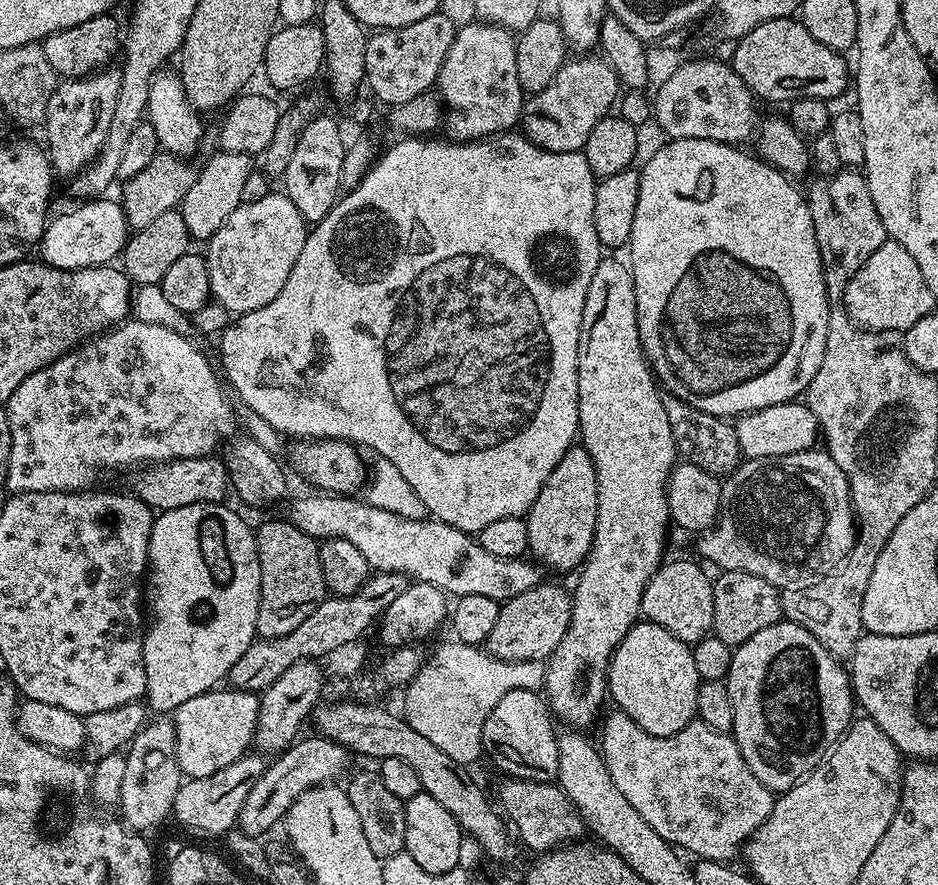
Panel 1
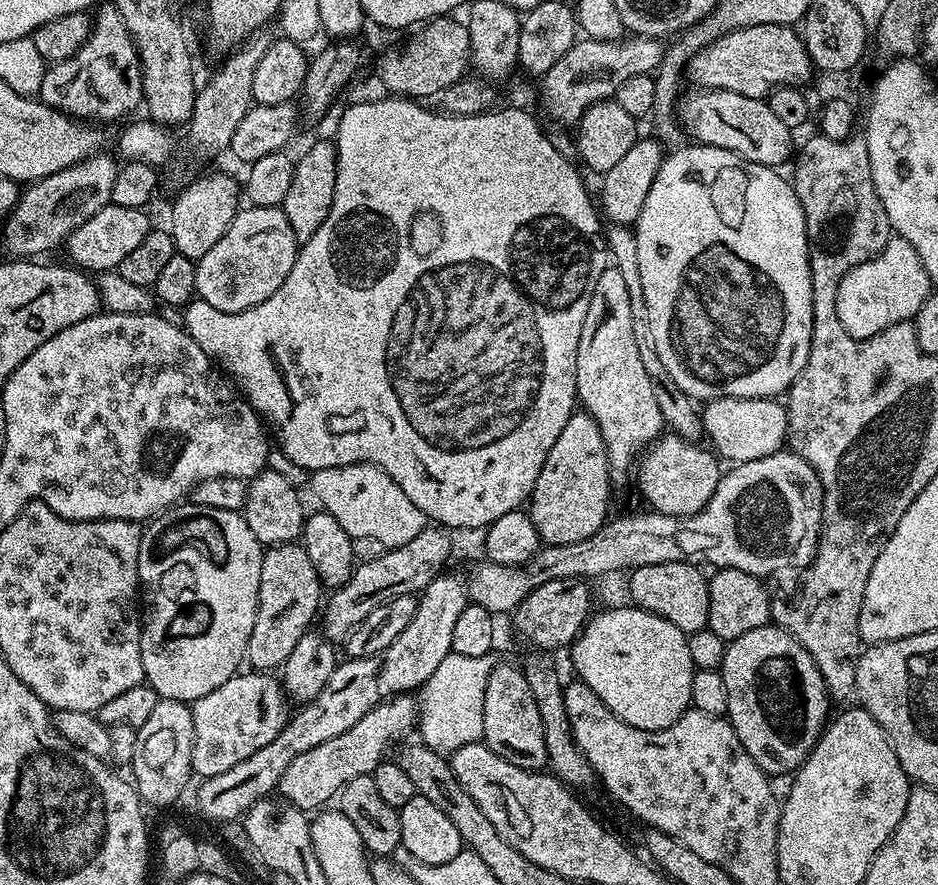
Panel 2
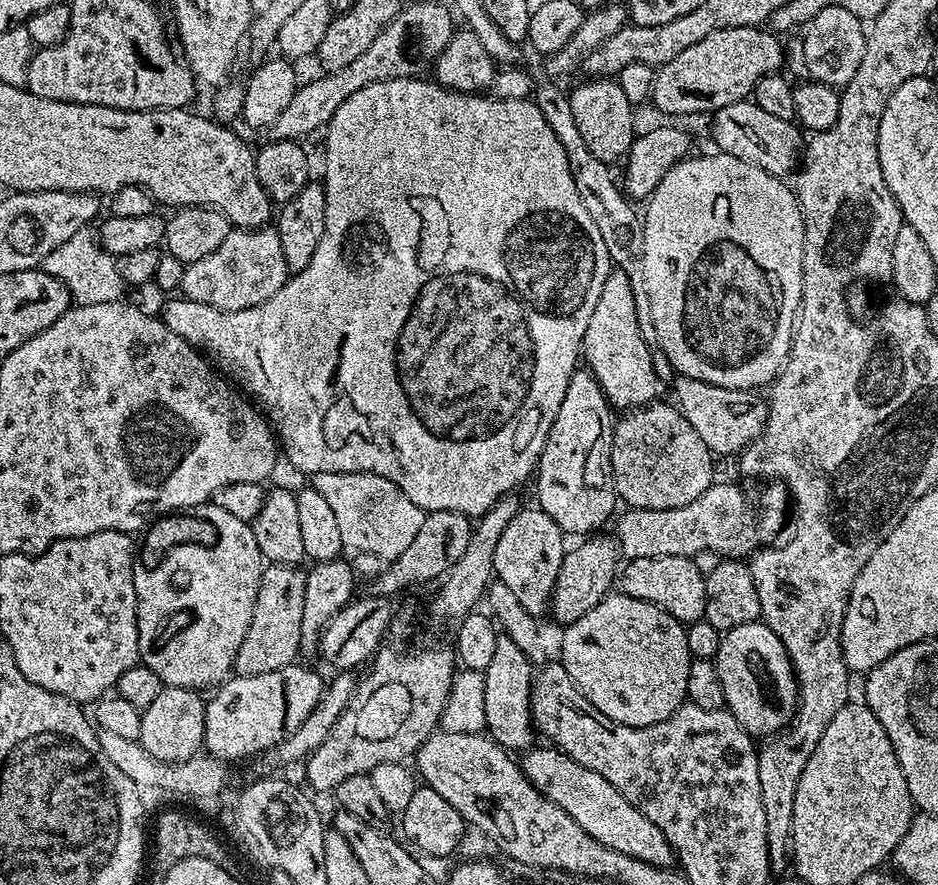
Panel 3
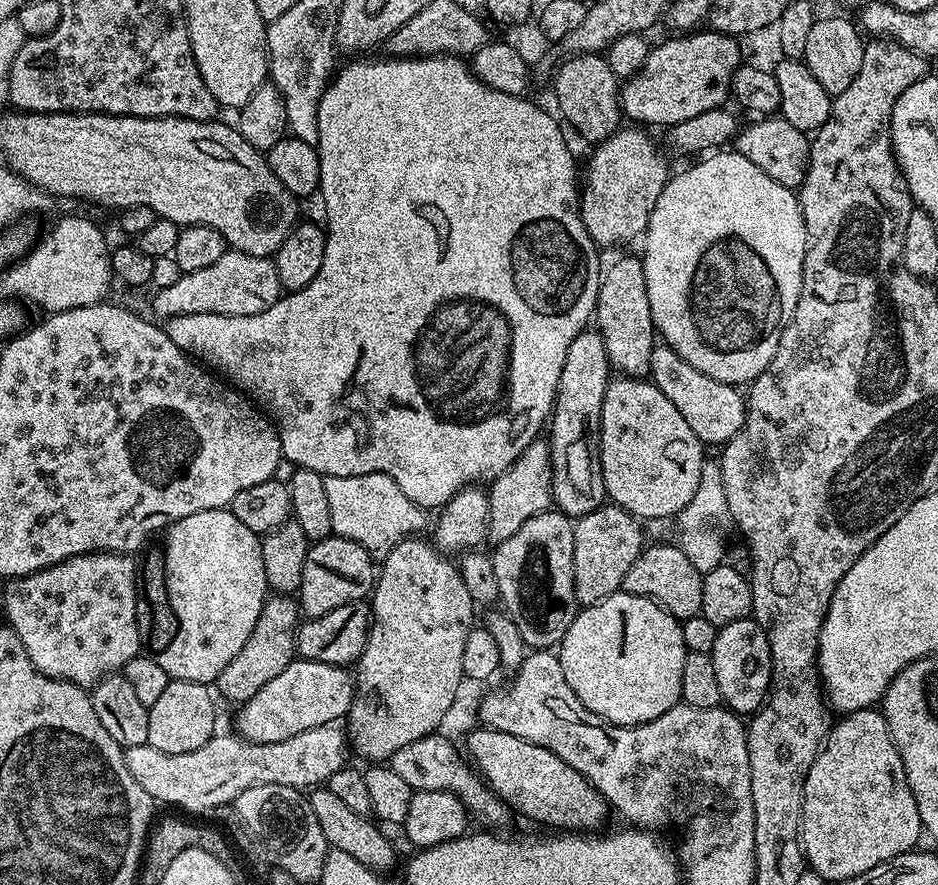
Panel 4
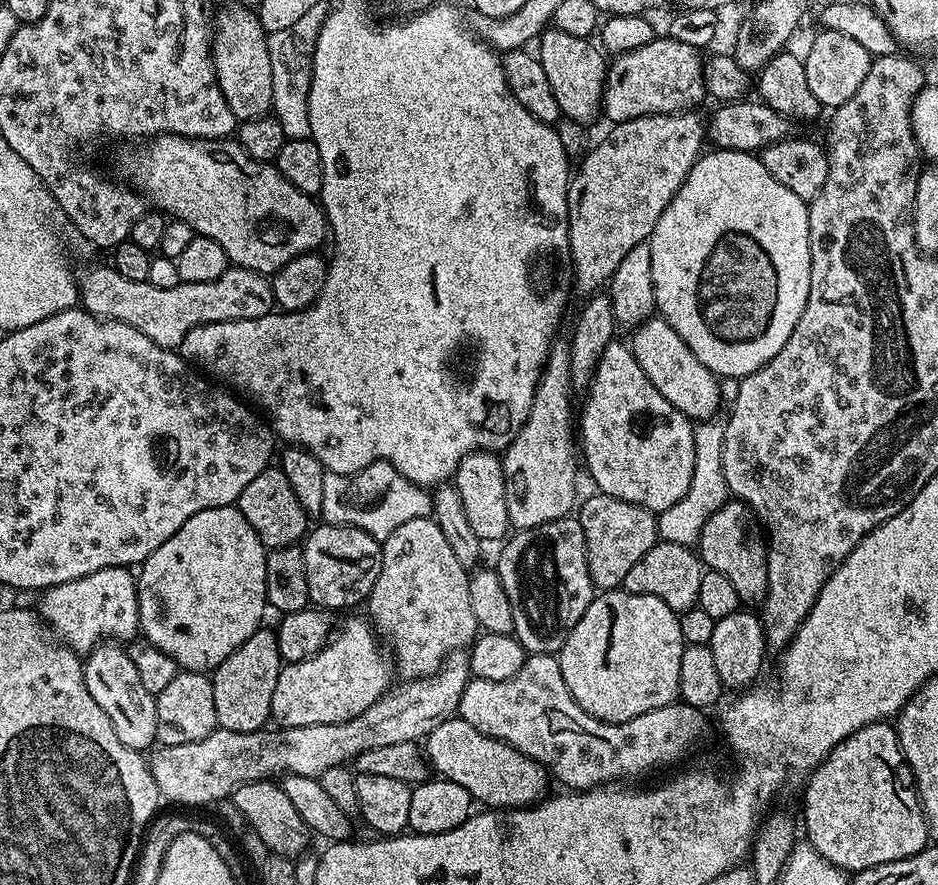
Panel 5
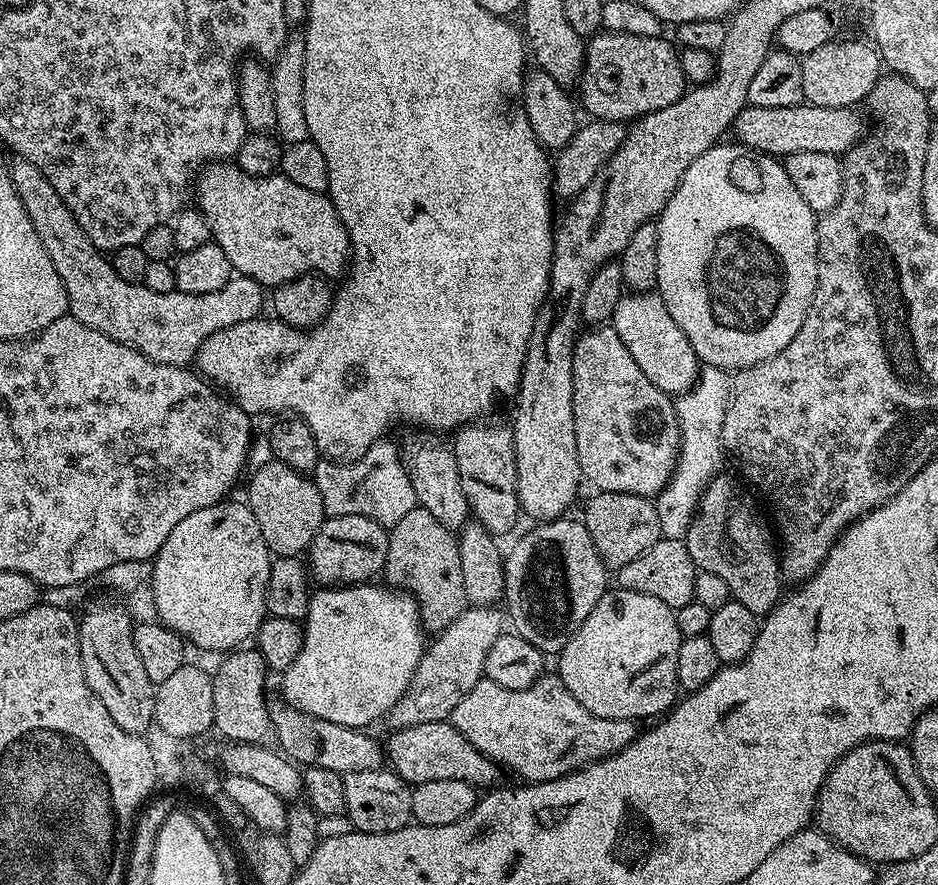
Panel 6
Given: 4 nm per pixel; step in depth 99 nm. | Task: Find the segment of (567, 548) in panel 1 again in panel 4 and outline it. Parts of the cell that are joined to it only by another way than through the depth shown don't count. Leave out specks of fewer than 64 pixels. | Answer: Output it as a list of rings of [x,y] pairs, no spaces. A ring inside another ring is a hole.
[[[589,326],[570,342],[570,350],[566,350],[566,362],[562,362],[562,378],[556,387],[556,403],[550,417],[552,502],[569,518],[590,514],[606,500],[596,431],[609,379],[606,342],[599,330]]]

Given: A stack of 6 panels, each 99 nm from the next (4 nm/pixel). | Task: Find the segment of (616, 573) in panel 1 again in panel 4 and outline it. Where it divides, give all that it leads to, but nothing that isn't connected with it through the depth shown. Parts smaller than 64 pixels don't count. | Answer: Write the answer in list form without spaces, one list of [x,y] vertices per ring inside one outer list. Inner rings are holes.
[[[639,255],[624,256],[603,269],[594,313],[595,327],[606,342],[609,365],[617,373],[633,378],[649,375],[650,354],[654,347],[654,329],[650,314],[650,298],[646,298],[644,261]]]

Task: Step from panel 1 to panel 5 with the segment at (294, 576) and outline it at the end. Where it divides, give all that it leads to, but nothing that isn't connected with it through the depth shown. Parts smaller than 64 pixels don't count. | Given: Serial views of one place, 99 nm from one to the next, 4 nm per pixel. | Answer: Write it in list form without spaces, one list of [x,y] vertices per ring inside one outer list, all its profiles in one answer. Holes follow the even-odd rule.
[[[261,626],[211,673],[217,725],[235,732],[261,731],[272,715],[274,686],[278,682],[281,667],[276,633],[271,627]]]

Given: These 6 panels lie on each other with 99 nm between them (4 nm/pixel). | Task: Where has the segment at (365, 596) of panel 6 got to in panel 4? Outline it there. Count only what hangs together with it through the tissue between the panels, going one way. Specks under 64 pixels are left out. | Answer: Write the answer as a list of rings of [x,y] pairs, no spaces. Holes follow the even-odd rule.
[[[296,658],[278,678],[270,678],[254,698],[242,705],[237,711],[235,731],[250,742],[282,742],[302,734],[302,730],[347,717],[353,699],[354,676],[347,667]]]

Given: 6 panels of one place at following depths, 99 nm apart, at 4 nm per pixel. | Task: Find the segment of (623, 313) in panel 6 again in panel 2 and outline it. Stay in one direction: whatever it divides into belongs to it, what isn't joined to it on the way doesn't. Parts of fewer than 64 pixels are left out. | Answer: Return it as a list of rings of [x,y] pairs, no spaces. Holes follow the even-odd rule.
[[[723,396],[717,400],[707,401],[702,408],[702,417],[707,443],[721,461],[732,460],[728,462],[733,465],[754,462],[758,458],[766,458],[779,452],[785,447],[788,439],[788,410],[776,398]]]

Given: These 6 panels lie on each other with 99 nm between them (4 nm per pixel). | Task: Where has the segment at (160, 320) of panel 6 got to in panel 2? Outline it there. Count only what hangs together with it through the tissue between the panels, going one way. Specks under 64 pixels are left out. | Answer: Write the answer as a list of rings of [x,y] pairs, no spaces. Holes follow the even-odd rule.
[[[241,207],[236,213],[234,222],[230,222],[226,234],[222,234],[222,238],[214,242],[214,247],[196,261],[196,296],[210,302],[210,306],[214,306],[214,310],[219,312],[250,310],[250,306],[266,302],[266,298],[270,298],[270,294],[274,294],[274,290],[278,290],[278,286],[286,282],[286,274],[290,274],[294,266],[297,251],[298,241],[294,230],[290,230],[290,222],[283,207]]]

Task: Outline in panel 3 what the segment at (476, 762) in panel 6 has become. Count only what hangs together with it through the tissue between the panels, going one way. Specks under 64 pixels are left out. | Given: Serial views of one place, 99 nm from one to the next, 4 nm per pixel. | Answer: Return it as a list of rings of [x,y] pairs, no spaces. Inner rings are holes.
[[[536,746],[523,753],[525,778],[544,797],[562,806],[562,810],[570,814],[570,818],[574,818],[574,822],[590,834],[590,838],[602,842],[602,846],[610,846],[610,850],[630,854],[630,858],[638,858],[655,868],[672,868],[676,864],[676,853],[670,842],[666,842],[666,834],[662,834],[662,830],[658,830],[658,826],[642,814],[642,810],[634,810],[634,806],[630,806],[630,802],[626,802],[626,798],[622,798],[622,794],[618,794],[618,790],[614,790],[602,774],[586,770],[586,766],[574,762],[555,746],[544,747],[548,748]]]

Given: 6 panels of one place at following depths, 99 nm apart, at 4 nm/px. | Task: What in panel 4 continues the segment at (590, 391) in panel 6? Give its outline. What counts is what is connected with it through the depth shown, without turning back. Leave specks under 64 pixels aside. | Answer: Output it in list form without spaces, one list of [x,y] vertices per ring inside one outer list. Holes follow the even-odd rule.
[[[626,375],[608,381],[606,398],[602,398],[602,414],[598,417],[598,451],[607,499],[644,522],[664,520],[667,516],[676,518],[694,497],[706,463],[705,445],[690,430],[686,418],[678,414],[674,402],[651,379]]]

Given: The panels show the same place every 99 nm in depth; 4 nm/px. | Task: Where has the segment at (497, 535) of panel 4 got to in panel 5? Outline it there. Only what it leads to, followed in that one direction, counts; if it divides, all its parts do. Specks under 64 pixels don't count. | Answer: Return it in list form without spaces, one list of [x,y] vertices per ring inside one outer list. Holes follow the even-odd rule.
[[[553,339],[552,349],[548,352],[548,361],[544,363],[540,381],[534,390],[534,402],[530,406],[530,414],[522,430],[518,430],[518,434],[502,452],[506,514],[509,525],[516,530],[561,520],[578,504],[578,497],[576,498],[578,452],[574,447],[574,408],[572,412],[572,402],[569,399],[571,394],[574,394],[570,379],[570,346],[567,339],[560,339]]]

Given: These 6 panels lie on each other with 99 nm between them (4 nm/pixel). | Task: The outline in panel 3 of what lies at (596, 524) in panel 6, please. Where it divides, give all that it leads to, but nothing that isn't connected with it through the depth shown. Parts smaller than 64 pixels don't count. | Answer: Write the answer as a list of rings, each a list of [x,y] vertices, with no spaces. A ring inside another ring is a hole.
[[[592,534],[581,539],[577,548],[567,549],[562,566],[558,570],[558,578],[554,582],[552,599],[550,601],[550,616],[567,626],[578,622],[582,614],[594,610],[598,602],[602,602],[605,596],[613,591],[618,580],[618,552],[613,541],[608,540],[604,534]]]

